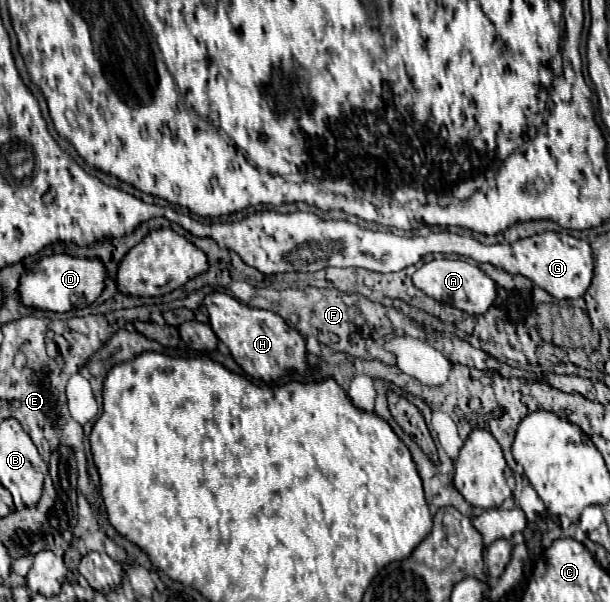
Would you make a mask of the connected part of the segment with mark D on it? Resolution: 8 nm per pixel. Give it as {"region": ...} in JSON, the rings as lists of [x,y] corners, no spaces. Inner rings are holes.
{"region":[[[57,253],[43,257],[29,269],[29,273],[23,273],[19,285],[21,303],[55,313],[85,309],[97,301],[99,293],[103,293],[105,279],[107,267],[103,265],[103,261],[99,261],[99,257],[73,257],[67,253]]]}

